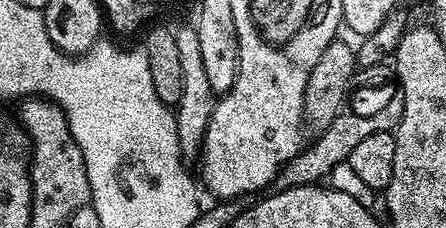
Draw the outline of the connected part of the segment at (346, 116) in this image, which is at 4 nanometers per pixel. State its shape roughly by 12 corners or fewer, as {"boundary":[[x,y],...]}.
{"boundary":[[397,77],[353,91],[348,108],[274,177],[275,191],[321,183],[404,112]]}

